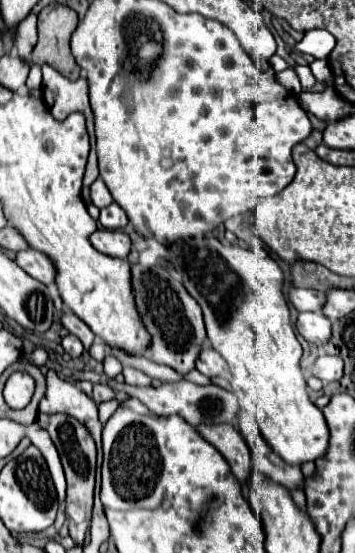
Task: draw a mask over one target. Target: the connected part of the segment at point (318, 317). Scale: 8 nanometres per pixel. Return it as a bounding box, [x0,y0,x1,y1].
[296,312,332,346]

